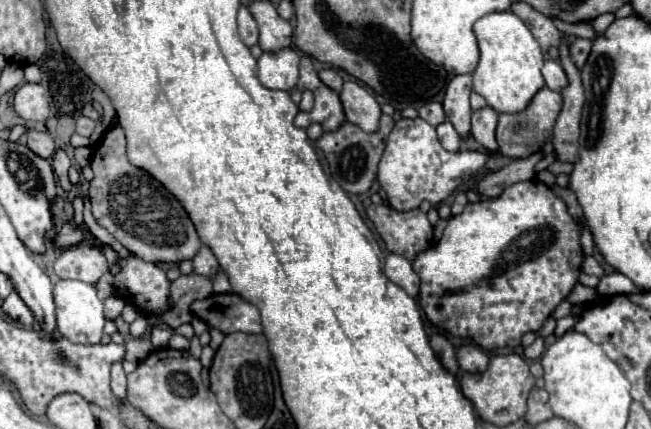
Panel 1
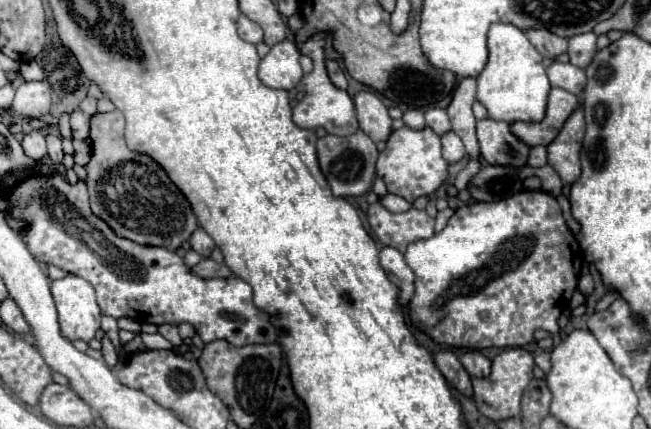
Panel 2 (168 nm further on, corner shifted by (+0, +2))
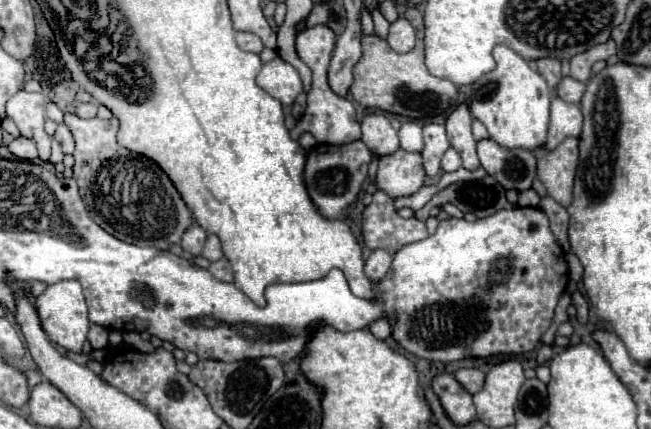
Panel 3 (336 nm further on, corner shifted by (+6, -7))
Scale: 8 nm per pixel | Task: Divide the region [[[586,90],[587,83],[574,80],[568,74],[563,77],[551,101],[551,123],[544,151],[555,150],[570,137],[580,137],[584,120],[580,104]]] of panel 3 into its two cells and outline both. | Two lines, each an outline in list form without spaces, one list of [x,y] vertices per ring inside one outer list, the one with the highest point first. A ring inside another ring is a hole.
[[[566,74],[558,85],[555,96],[560,97],[564,102],[580,105],[586,90],[587,83],[574,80]]]
[[[554,96],[551,101],[551,123],[549,123],[544,151],[552,151],[564,140],[574,137],[578,139],[583,127],[581,106],[564,102]]]

